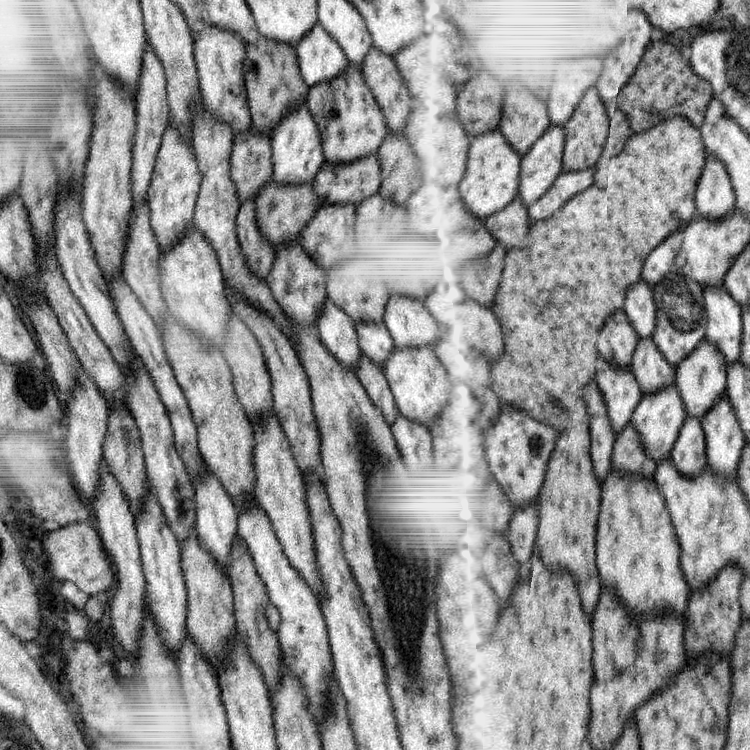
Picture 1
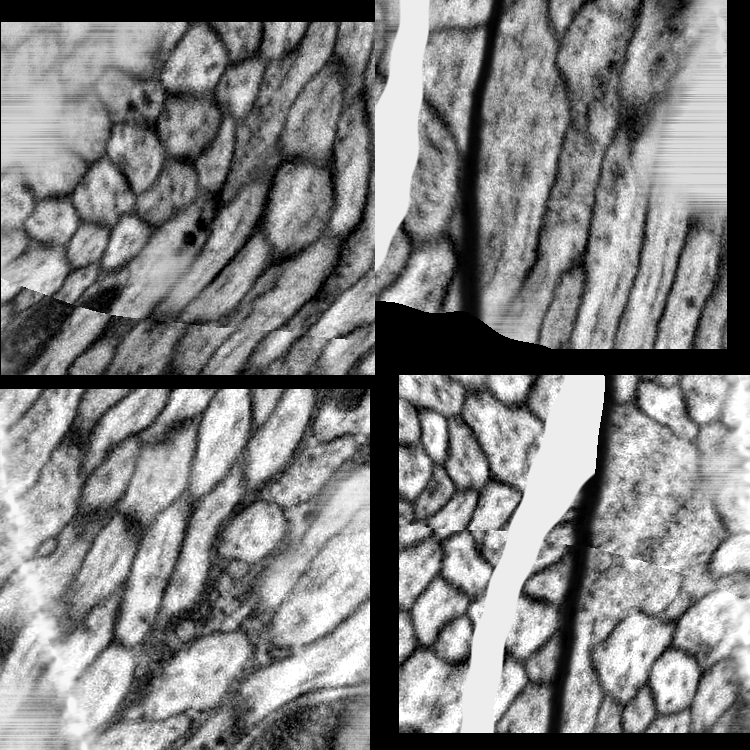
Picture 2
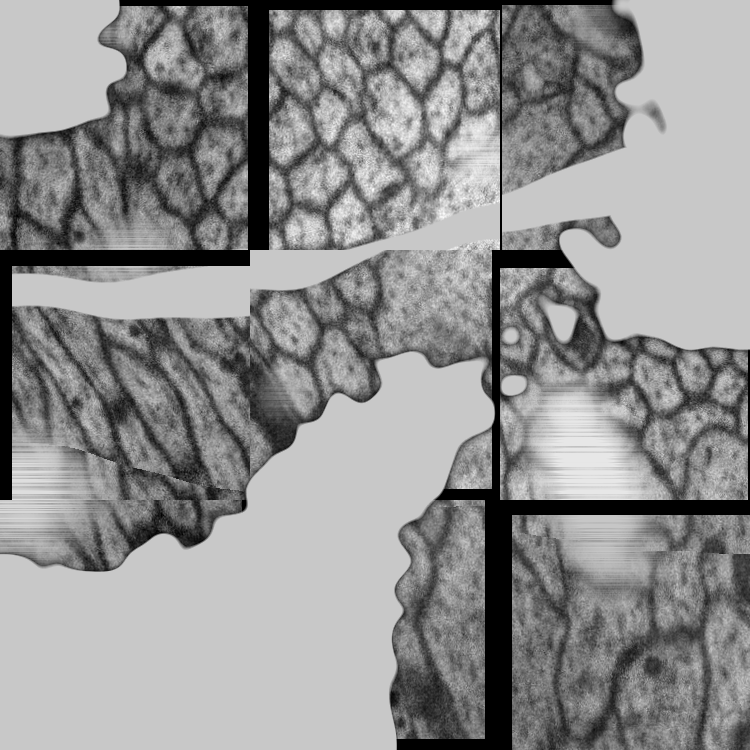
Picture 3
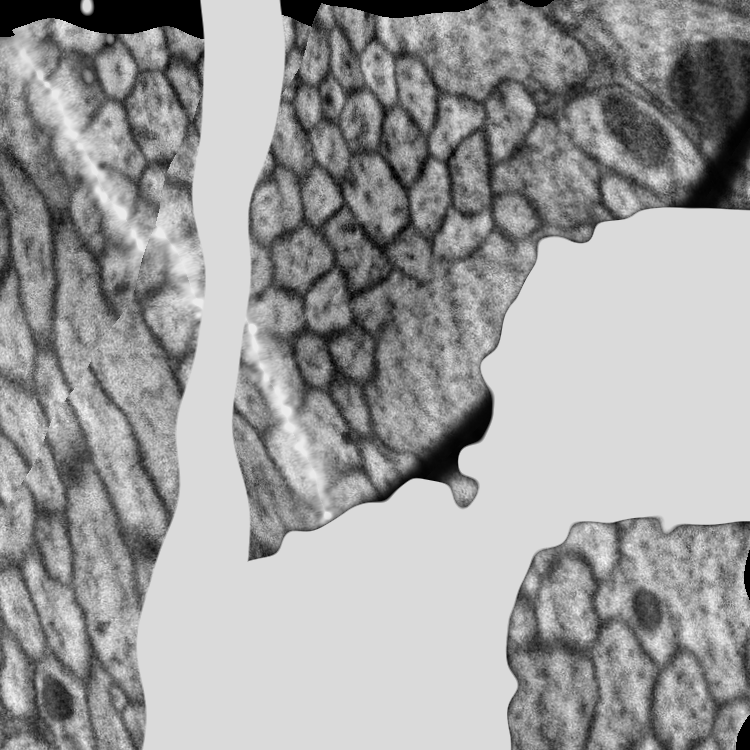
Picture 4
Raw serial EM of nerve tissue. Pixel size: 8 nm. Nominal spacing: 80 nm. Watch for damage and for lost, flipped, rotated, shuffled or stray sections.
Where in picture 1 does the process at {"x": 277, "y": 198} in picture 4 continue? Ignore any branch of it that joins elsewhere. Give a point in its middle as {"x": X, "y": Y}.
{"x": 380, "y": 222}

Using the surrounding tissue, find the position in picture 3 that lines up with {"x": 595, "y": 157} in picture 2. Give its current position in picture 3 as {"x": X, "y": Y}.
{"x": 403, "y": 686}

